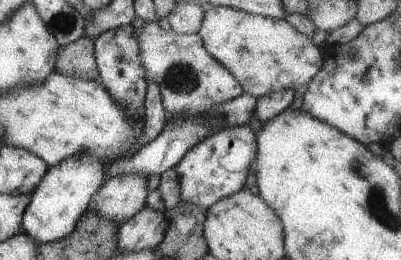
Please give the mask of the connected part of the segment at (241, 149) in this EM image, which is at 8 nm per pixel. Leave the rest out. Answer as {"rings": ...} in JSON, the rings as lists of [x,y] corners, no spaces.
{"rings":[[[248,124],[225,126],[216,133],[210,133],[204,141],[190,148],[175,167],[180,179],[182,202],[194,203],[208,209],[217,201],[244,189],[256,151],[255,133]]]}

